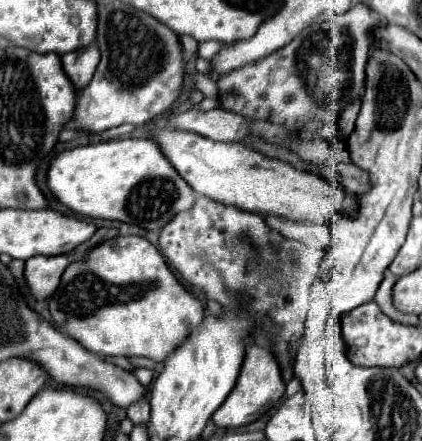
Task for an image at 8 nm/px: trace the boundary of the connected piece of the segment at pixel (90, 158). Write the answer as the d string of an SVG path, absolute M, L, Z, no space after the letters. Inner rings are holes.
M121 138L63 150L49 162L47 184L63 206L81 216L119 220L155 232L195 202L195 192L147 138Z

